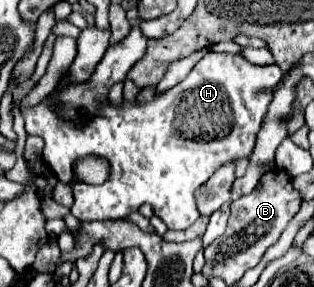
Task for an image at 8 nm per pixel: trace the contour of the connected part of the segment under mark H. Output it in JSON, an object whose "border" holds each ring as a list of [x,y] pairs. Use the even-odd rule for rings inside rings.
{"border":[[[208,52],[194,68],[192,72],[174,88],[156,94],[150,102],[138,102],[138,100],[122,100],[120,106],[102,104],[98,112],[88,118],[86,122],[76,124],[74,120],[66,120],[60,112],[62,106],[58,102],[58,92],[68,88],[70,82],[70,70],[64,72],[54,92],[50,92],[40,104],[28,106],[22,110],[26,132],[36,134],[44,140],[42,150],[42,162],[50,166],[50,170],[56,174],[60,182],[74,186],[74,204],[70,212],[80,220],[118,220],[132,212],[136,212],[142,204],[152,204],[154,214],[162,218],[162,222],[170,230],[186,230],[190,228],[200,212],[196,208],[194,192],[198,186],[202,186],[222,164],[230,160],[238,160],[242,156],[250,156],[254,148],[256,134],[260,130],[260,124],[268,112],[268,104],[272,100],[272,88],[282,80],[282,70],[276,64],[270,66],[256,66],[250,64],[242,56],[234,54],[216,54]],[[86,154],[98,154],[108,158],[112,166],[112,174],[106,184],[102,186],[90,186],[82,182],[72,182],[72,164],[76,158],[82,158]]]}

